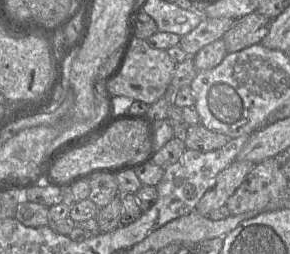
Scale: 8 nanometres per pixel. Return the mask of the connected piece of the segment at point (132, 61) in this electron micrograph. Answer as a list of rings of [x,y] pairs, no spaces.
[[[136,39],[128,51],[119,74],[109,82],[108,89],[114,96],[125,96],[151,105],[166,93],[176,66],[177,62],[166,50],[152,48],[145,40]]]

